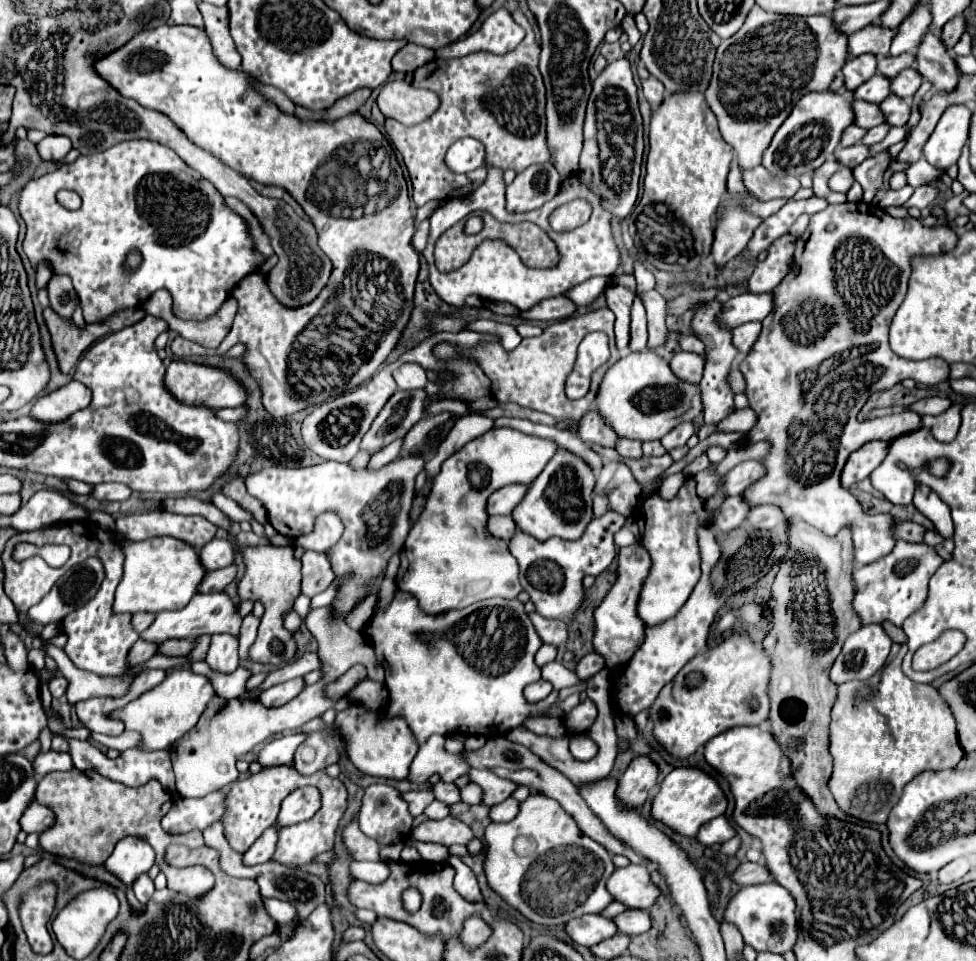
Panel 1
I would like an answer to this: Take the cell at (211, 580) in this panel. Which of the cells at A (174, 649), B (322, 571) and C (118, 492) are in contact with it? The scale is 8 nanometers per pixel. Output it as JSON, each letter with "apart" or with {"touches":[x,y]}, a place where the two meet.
{"A":"apart","B":"apart","C":"apart"}

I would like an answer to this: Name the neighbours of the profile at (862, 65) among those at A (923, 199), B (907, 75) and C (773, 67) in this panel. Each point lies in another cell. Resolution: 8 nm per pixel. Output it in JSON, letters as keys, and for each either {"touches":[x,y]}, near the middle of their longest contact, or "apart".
{"A":"apart","B":"apart","C":{"touches":[843,64]}}

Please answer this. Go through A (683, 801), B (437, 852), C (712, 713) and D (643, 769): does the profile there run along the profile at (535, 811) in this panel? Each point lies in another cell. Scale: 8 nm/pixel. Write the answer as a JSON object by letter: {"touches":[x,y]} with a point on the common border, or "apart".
{"A":"apart","B":"apart","C":"apart","D":"apart"}

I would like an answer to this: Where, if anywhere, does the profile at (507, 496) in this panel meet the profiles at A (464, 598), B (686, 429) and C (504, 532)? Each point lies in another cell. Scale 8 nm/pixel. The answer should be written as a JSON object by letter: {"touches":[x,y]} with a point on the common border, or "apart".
{"A":{"touches":[500,488]},"B":"apart","C":{"touches":[499,515]}}

